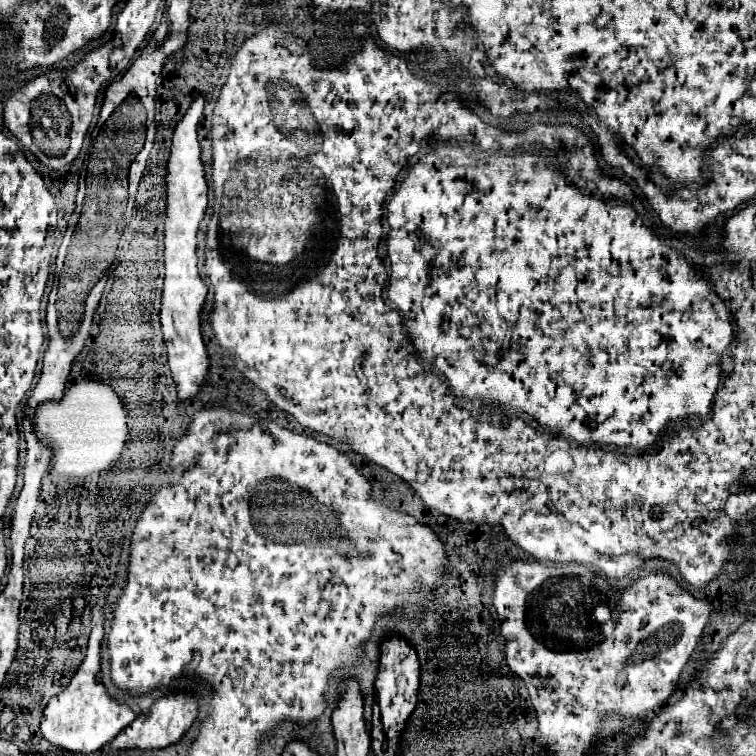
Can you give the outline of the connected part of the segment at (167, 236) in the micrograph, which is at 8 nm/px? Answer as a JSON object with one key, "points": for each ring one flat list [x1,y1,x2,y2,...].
{"points":[[196,98,196,104,190,106,186,116,174,130,172,138,172,156,168,160,168,188,166,188,166,230,164,230,164,262,166,262,166,278,162,292,162,334,168,348,168,364,172,370,172,378,176,382,178,400,186,402,196,398,202,386,208,380,208,350,200,330,200,314,206,304,208,288,198,272,196,258,196,234,198,226,204,218,208,206,208,184,206,172,202,164,202,148,198,140,198,128,202,118,204,100]]}

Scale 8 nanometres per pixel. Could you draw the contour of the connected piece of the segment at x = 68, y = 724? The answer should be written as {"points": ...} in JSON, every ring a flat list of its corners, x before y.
{"points":[[104,622,96,624,90,642,88,642,88,652,86,658,80,666,80,670,74,674,72,682,64,692,54,696,42,716,40,730,42,736,58,748,66,748,72,752,94,752,106,746,124,726,132,724,136,718,136,712,130,708,126,702,114,700,104,684,100,682,100,648,102,648,102,638,104,638]]}

